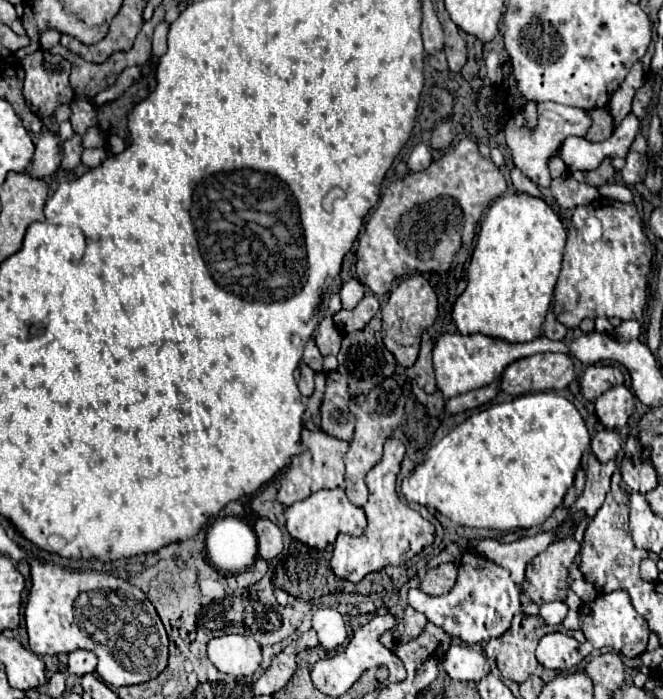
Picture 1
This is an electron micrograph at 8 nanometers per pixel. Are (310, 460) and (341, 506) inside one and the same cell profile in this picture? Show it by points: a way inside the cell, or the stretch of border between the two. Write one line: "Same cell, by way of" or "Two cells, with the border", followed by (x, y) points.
Two cells, with the border (284, 508), (304, 500), (304, 498), (308, 498), (314, 492), (319, 492), (323, 489), (345, 487)

